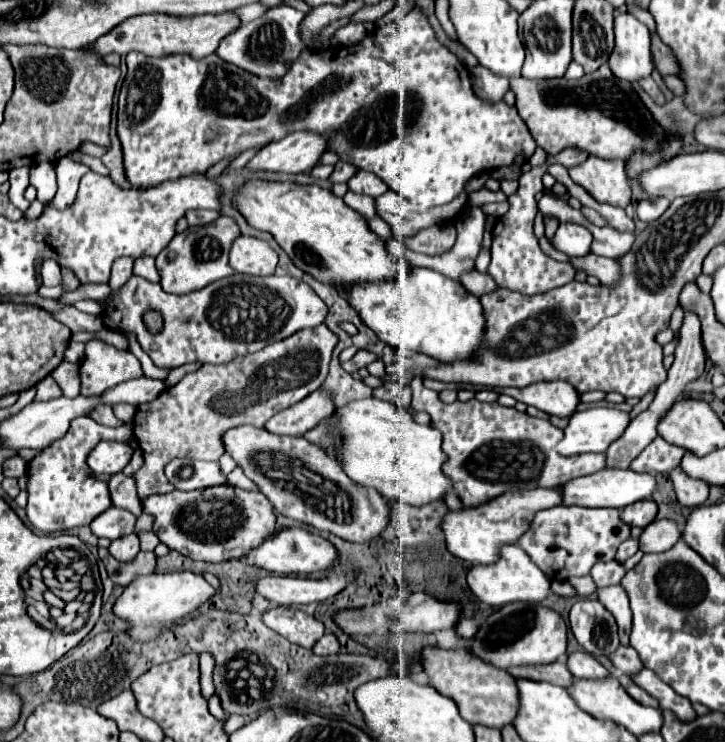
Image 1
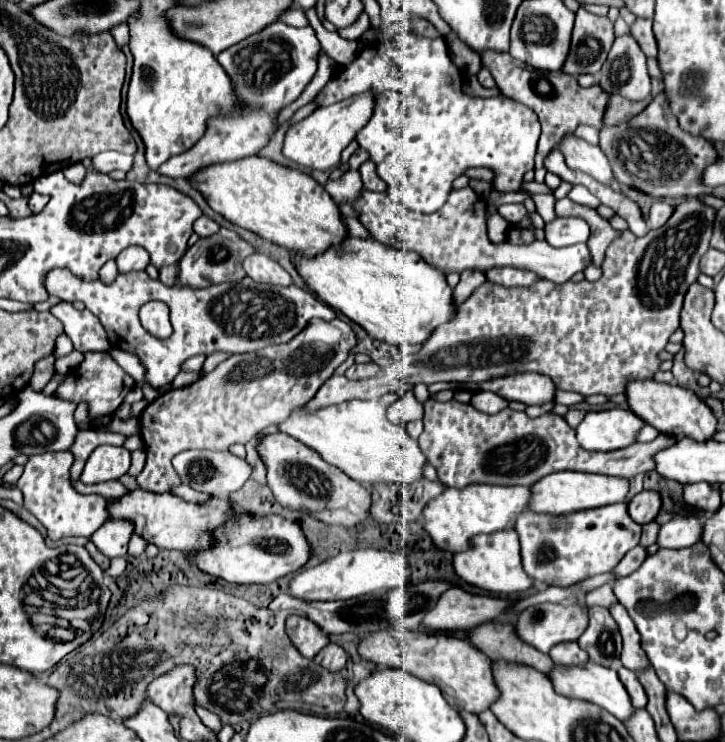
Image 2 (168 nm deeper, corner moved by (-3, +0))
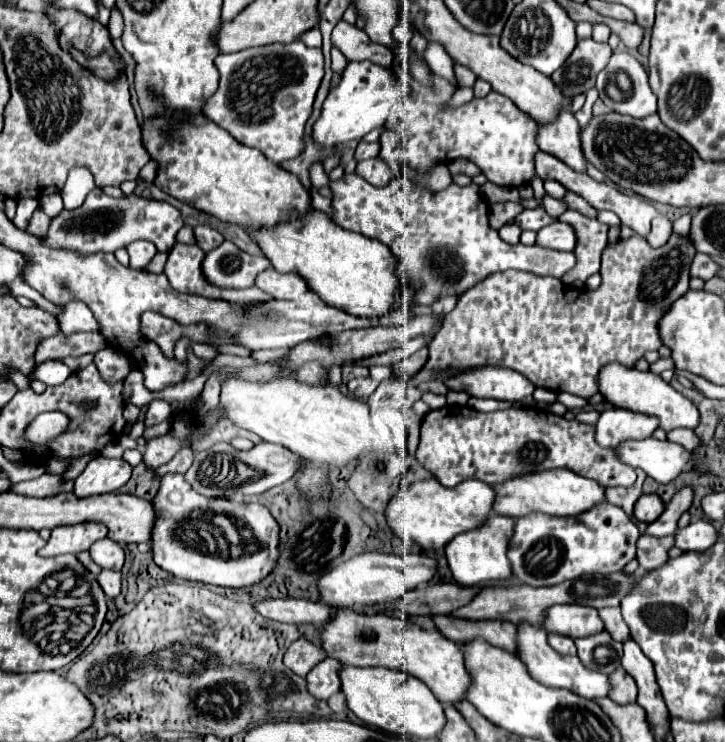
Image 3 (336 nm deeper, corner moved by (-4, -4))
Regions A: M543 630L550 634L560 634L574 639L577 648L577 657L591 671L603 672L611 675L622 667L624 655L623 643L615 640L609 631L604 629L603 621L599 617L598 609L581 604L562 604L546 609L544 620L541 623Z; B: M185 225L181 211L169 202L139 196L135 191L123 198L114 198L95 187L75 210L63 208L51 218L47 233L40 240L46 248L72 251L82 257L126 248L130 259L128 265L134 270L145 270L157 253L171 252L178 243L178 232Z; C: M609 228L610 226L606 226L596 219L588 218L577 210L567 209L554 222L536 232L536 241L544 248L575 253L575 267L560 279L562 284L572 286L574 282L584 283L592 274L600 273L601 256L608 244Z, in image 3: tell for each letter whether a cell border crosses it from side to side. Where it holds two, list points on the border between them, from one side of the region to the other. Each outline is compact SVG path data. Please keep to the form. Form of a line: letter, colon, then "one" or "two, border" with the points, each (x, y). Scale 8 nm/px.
A: two, border (604, 629), (589, 635), (574, 639)
B: two, border (126, 248), (129, 243), (135, 240), (145, 239), (150, 241), (158, 252)
C: two, border (558, 219), (566, 222), (574, 231), (575, 245), (571, 250)

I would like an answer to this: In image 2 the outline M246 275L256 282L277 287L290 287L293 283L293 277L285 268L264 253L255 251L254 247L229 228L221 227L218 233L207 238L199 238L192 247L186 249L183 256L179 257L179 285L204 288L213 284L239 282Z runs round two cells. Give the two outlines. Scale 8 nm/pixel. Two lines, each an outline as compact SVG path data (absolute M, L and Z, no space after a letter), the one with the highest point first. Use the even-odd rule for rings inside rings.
M221 227L219 232L207 238L199 238L184 255L179 257L179 285L204 288L213 284L239 282L245 278L244 259L254 254L254 247L240 238L234 230Z
M254 251L244 259L243 268L248 277L262 284L290 287L293 283L293 277L285 268L261 252Z

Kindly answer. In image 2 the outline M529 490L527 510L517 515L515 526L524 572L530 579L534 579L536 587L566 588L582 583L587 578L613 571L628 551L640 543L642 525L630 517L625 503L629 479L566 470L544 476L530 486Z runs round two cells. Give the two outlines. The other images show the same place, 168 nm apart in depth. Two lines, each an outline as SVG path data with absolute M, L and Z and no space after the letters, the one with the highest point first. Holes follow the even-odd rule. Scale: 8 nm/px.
M566 470L544 476L533 486L530 486L529 490L528 510L559 516L578 512L579 510L590 510L591 508L608 506L608 504L625 502L629 492L629 479Z
M625 502L552 516L524 510L515 520L524 572L536 587L566 588L587 578L613 571L619 561L640 543L642 525L628 512Z

